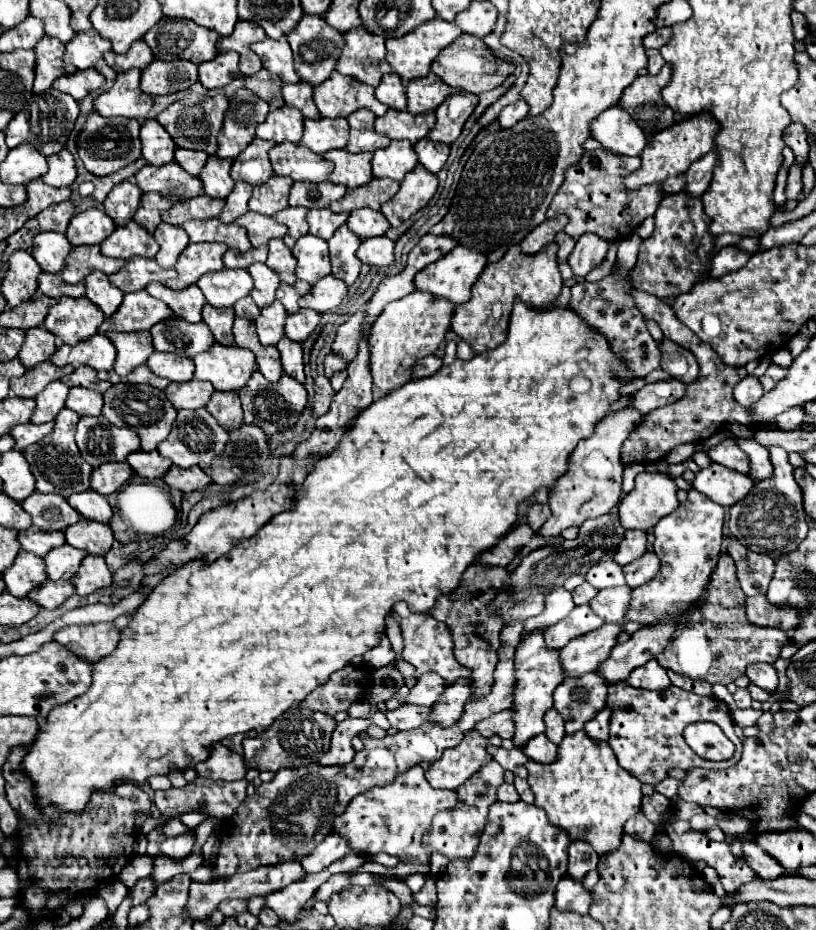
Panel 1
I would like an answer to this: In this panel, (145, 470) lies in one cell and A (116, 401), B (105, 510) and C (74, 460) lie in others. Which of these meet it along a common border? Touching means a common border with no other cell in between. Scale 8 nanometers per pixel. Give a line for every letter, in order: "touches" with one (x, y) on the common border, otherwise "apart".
A: touches (147, 451)
B: apart
C: apart

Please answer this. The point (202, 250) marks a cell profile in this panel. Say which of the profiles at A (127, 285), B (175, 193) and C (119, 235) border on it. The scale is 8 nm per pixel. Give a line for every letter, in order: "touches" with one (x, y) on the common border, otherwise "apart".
A: touches (173, 277)
B: apart
C: apart

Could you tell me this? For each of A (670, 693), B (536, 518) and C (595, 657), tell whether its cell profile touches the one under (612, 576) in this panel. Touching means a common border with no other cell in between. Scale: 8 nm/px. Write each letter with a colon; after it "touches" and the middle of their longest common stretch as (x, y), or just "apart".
A: apart
B: apart
C: apart

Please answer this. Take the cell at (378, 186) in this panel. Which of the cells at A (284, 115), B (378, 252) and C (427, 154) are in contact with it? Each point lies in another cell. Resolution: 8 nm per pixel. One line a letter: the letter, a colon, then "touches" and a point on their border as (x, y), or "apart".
A: apart
B: apart
C: apart

